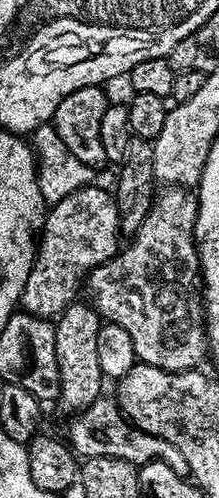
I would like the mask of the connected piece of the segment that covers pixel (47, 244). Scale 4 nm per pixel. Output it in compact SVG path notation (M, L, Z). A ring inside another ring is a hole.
M88 185L69 193L61 201L50 204L41 224L41 238L37 243L35 263L25 281L22 310L28 315L40 315L54 320L64 309L76 302L87 272L109 261L121 250L119 210L115 196L103 187Z

